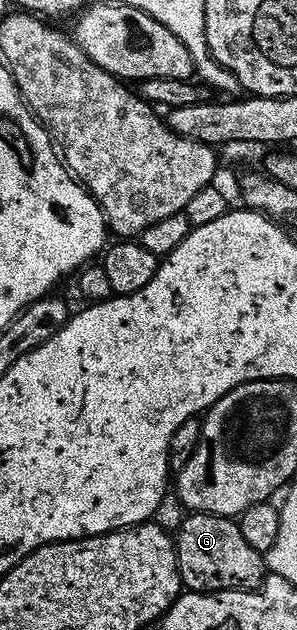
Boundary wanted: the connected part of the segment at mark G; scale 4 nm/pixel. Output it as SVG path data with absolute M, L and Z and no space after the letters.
M190 513L185 516L182 528L176 531L176 550L178 553L178 570L182 573L183 584L194 593L213 593L216 591L233 591L245 588L255 579L261 580L267 574L268 563L263 555L256 553L248 541L244 541L241 526L234 519L222 519L218 515L199 515Z

